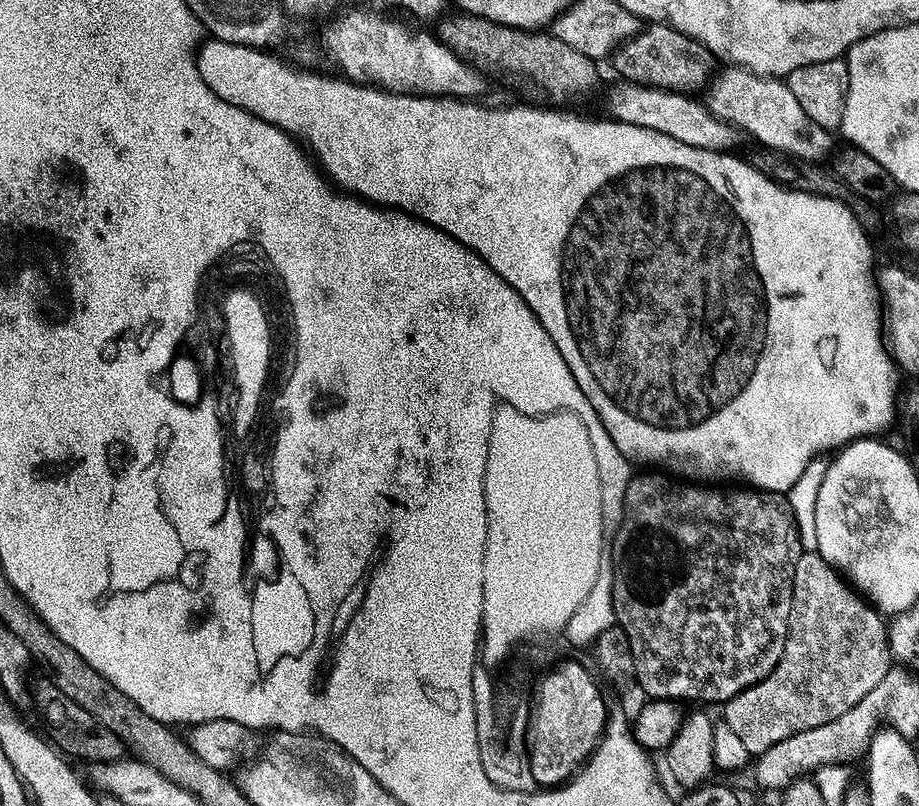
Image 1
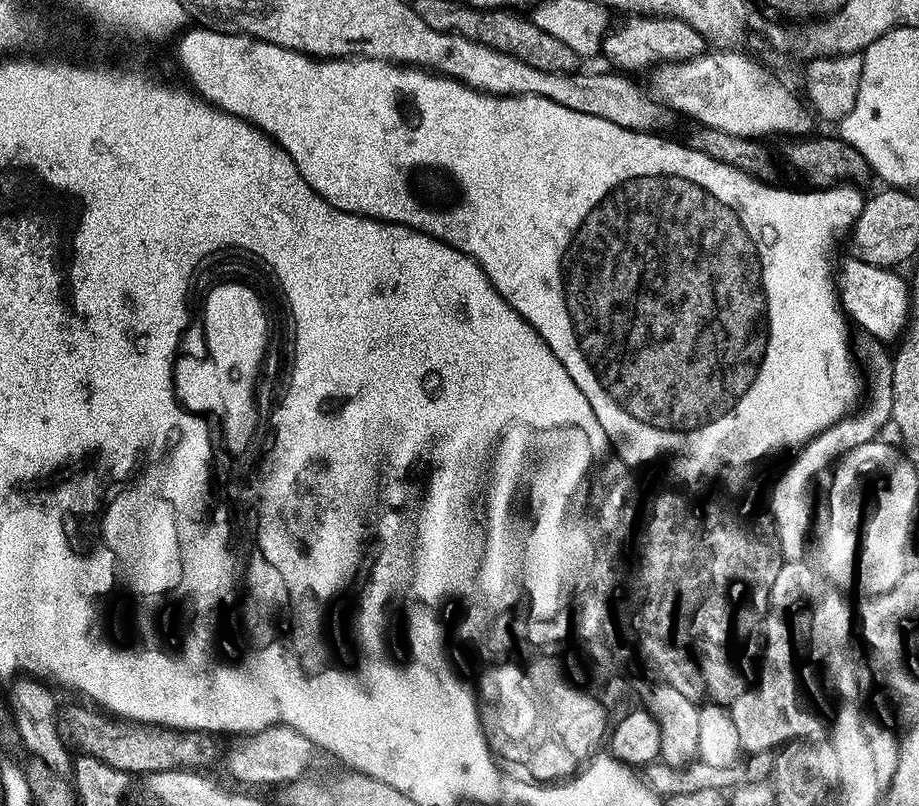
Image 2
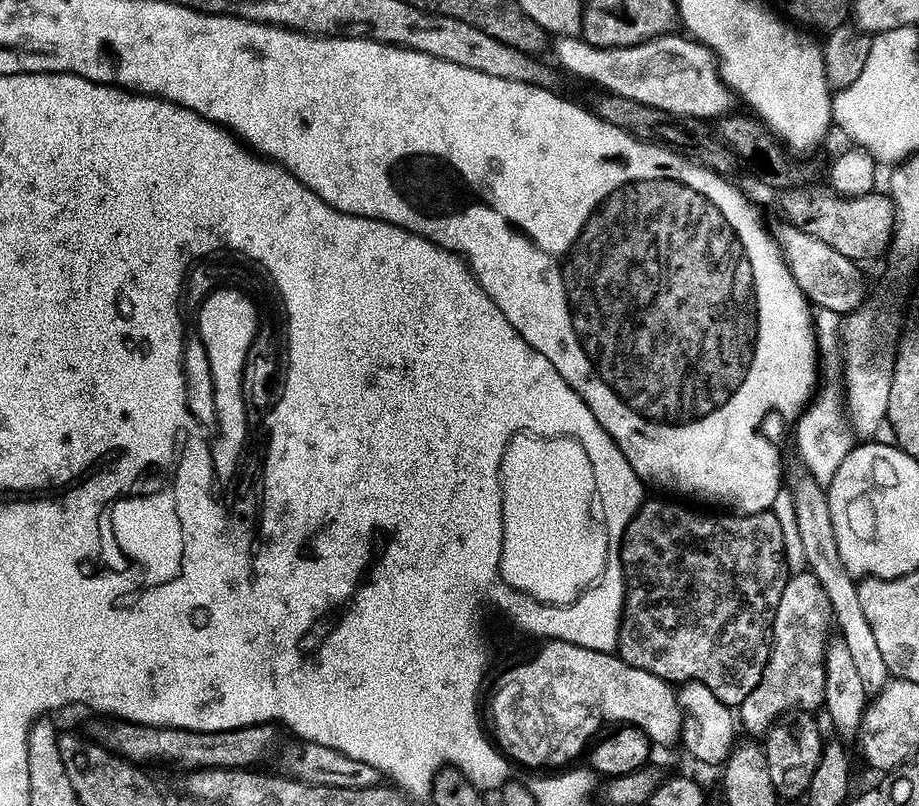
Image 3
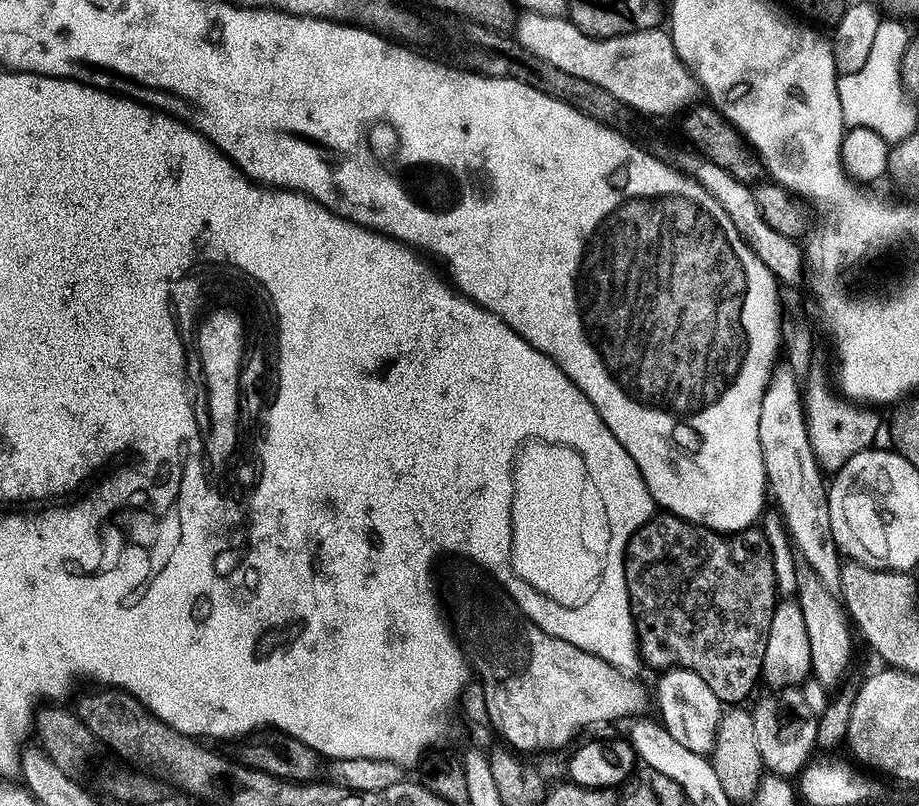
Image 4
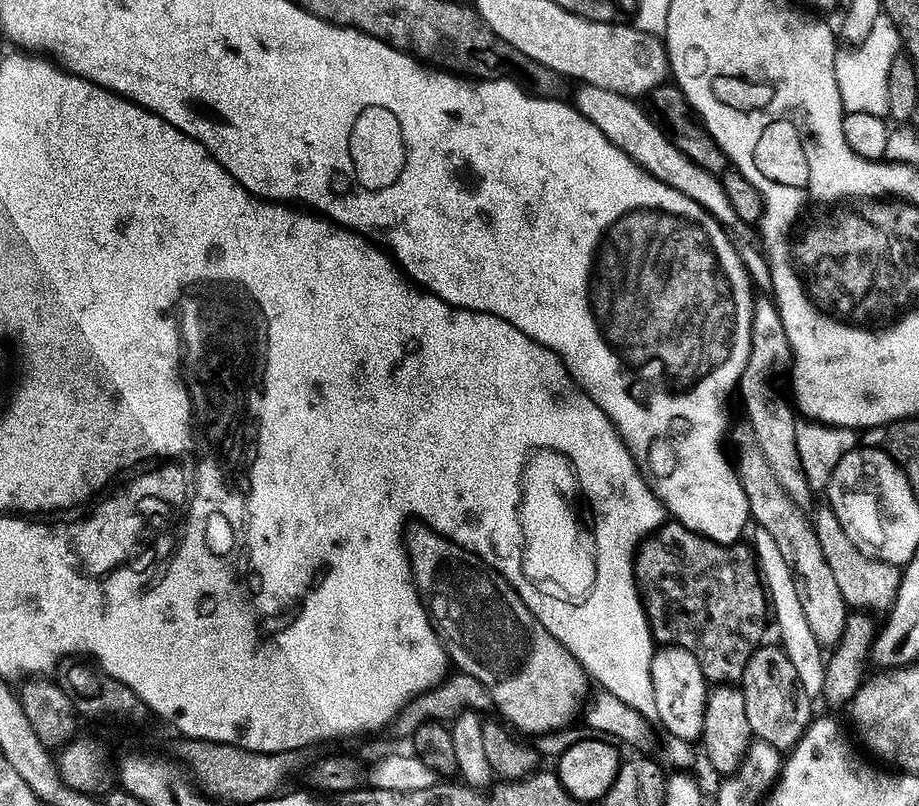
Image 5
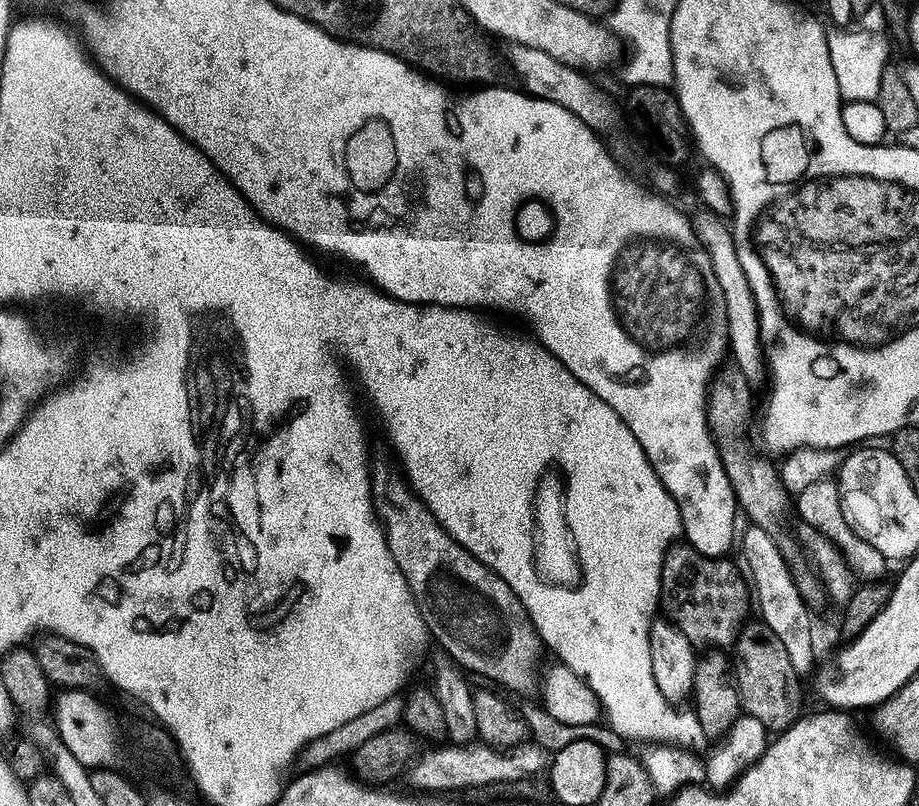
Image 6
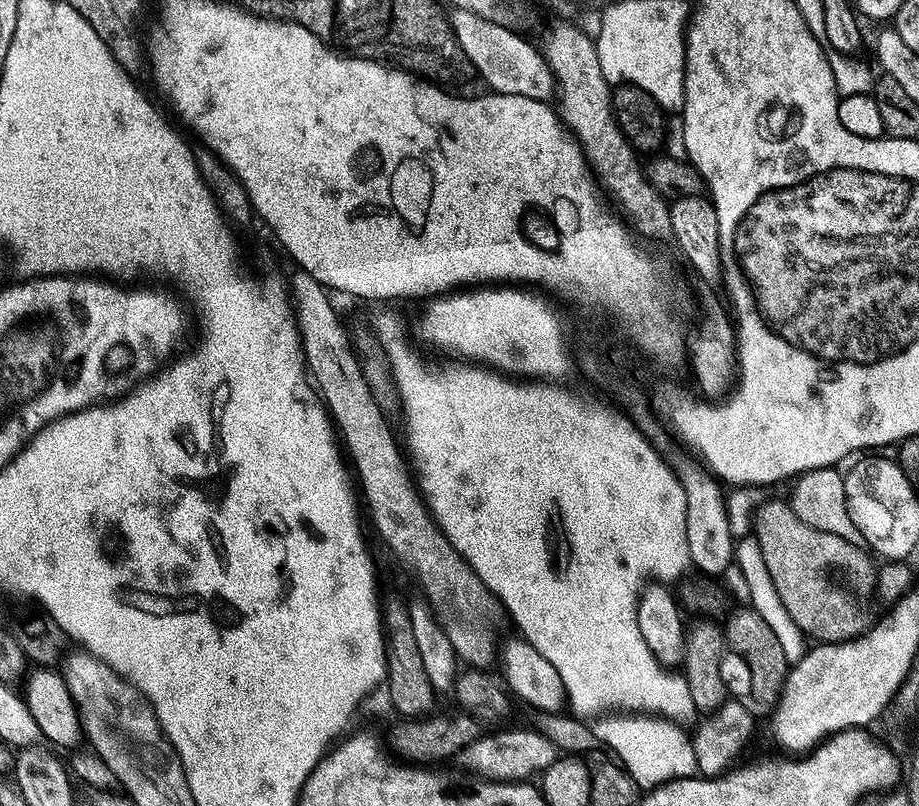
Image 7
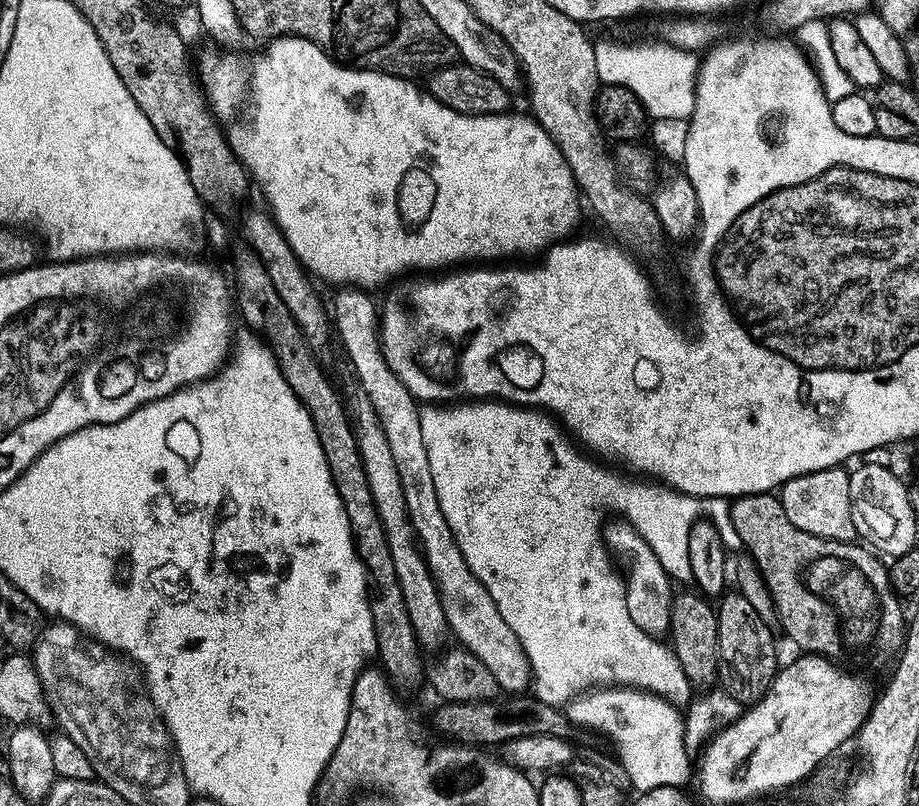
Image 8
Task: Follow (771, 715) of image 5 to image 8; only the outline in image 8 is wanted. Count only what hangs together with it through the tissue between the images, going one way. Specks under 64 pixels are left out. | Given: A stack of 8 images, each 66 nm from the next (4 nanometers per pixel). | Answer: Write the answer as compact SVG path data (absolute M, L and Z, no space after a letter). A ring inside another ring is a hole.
M733 590L728 597L716 608L716 621L718 622L718 646L720 659L725 665L736 668L742 679L748 680L750 687L756 694L763 694L772 686L776 677L778 663L776 664L776 640L772 637L772 624L764 620L754 606L739 590Z

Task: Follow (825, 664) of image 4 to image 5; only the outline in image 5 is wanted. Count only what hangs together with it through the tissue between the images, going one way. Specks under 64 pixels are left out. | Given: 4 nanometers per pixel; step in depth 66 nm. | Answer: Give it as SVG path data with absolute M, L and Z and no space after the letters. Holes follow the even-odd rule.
M747 421L741 422L731 429L730 440L731 443L733 440L738 454L738 458L735 457L734 460L734 467L747 496L749 515L755 523L757 521L764 528L763 533L773 540L780 551L780 556L783 556L790 567L798 601L816 640L822 647L832 648L839 642L844 632L847 604L838 589L834 572L822 554L813 523L808 516L807 518L805 516L805 509L790 498L784 486L778 481L772 466L762 452L754 428Z

